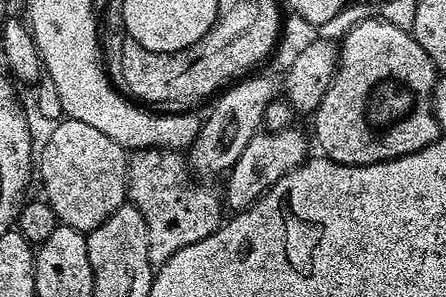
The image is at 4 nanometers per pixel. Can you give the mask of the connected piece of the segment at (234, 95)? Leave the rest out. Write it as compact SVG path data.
M252 76L227 87L211 103L212 111L209 112L208 118L206 114L201 121L198 136L186 151L186 165L193 175L201 174L204 177L201 179L212 180L208 178L231 171L232 165L242 156L246 144L250 144L255 134L261 133L266 108L278 98L276 82L272 78L250 77Z

